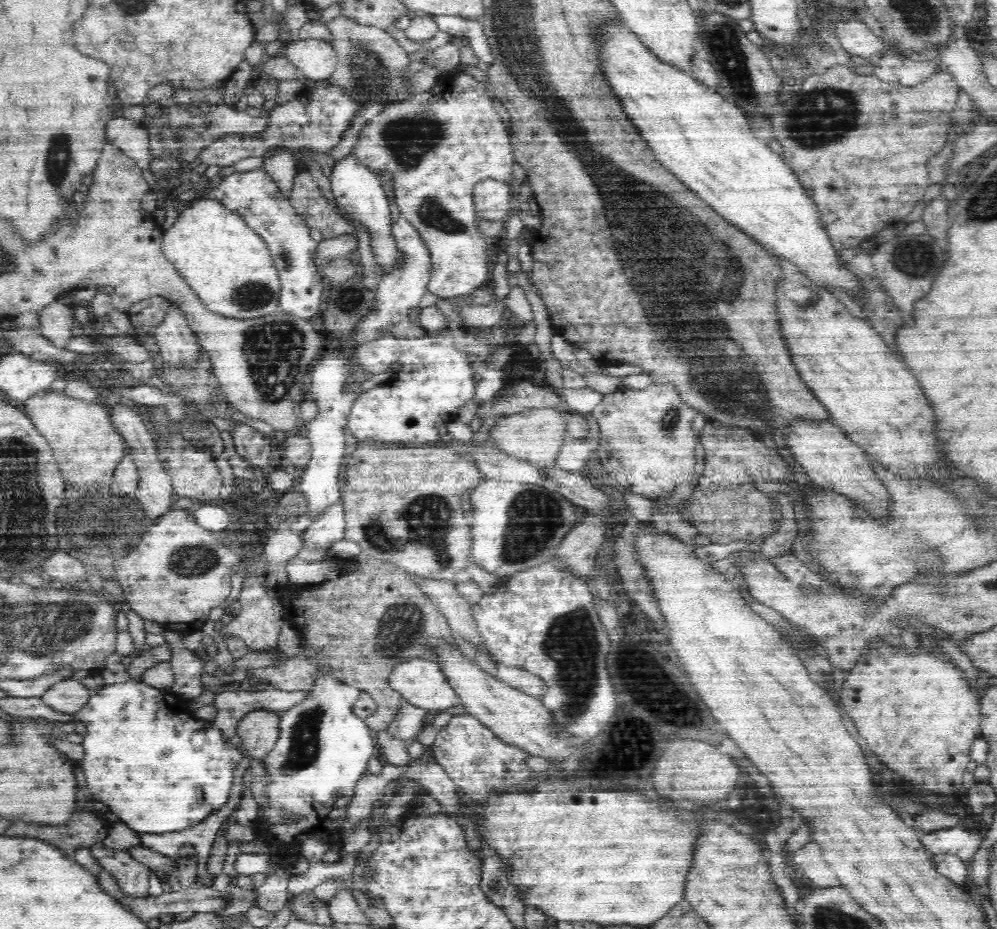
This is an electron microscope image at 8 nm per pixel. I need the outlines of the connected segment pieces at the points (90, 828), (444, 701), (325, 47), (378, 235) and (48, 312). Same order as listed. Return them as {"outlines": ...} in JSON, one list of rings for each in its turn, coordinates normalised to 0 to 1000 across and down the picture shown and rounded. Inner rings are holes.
{"outlines":[[[[76,872],[65,887],[42,888],[16,885],[4,893],[4,900],[28,900],[56,911],[64,921],[75,919],[80,913],[89,913],[91,907],[103,907],[107,900],[108,885],[96,882],[86,872]]],[[[416,708],[400,715],[391,728],[392,738],[401,745],[407,755],[429,765],[447,765],[449,762],[463,759],[460,746],[453,740],[447,724],[447,716],[441,710]]],[[[324,40],[288,42],[284,58],[303,78],[303,84],[307,86],[330,84],[339,69],[333,45]]],[[[349,171],[342,172],[335,177],[329,185],[332,194],[332,205],[338,220],[359,241],[369,247],[371,255],[371,269],[377,282],[376,290],[383,291],[380,301],[393,297],[393,293],[404,291],[411,282],[411,277],[405,272],[404,265],[397,259],[397,252],[394,248],[394,235],[389,220],[389,211],[381,197],[379,188],[359,175],[350,174]]],[[[64,319],[54,321],[37,336],[38,351],[42,362],[56,372],[64,372],[66,366],[72,363],[70,353],[76,347],[74,342],[74,326],[63,325]]]]}

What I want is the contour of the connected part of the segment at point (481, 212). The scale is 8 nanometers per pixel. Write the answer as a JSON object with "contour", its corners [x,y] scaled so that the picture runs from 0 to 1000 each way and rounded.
{"contour":[[[485,191],[475,198],[476,234],[507,238],[515,227],[511,194]]]}

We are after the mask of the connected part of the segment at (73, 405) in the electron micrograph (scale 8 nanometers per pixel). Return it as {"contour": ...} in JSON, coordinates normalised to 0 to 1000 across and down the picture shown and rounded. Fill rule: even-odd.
{"contour":[[[42,418],[22,431],[25,445],[46,471],[55,493],[60,515],[80,526],[113,524],[112,506],[128,484],[111,455],[105,435],[70,426],[65,421]]]}

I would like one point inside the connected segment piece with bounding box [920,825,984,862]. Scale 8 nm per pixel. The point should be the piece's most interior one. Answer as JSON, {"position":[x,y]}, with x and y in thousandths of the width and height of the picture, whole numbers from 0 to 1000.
{"position":[959,903]}

